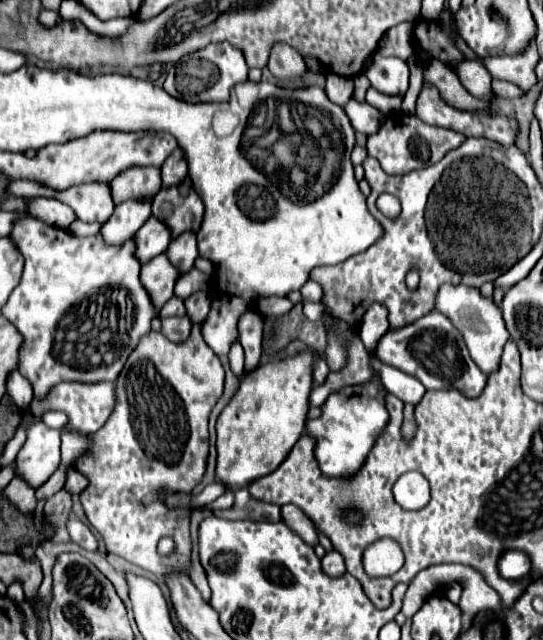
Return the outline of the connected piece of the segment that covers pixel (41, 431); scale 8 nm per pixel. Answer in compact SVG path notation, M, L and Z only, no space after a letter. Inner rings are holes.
M44 422L32 424L30 430L28 430L28 440L26 440L26 444L22 446L22 450L16 458L16 464L18 464L16 474L26 478L30 486L40 488L54 474L54 470L58 468L58 460L60 460L60 430L48 428Z

